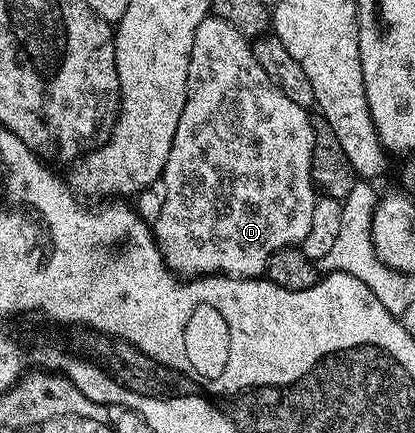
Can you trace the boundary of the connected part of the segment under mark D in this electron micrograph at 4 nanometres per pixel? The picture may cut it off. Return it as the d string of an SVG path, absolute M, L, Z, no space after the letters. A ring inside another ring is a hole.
M210 17L202 21L199 29L195 31L195 45L191 45L191 57L189 58L189 68L187 69L187 101L183 105L183 117L179 117L179 129L175 129L175 141L171 145L171 153L167 157L167 165L165 166L165 174L163 182L167 189L167 201L163 205L163 213L159 213L159 217L152 224L153 234L156 238L157 245L161 249L162 255L166 256L168 262L175 268L176 274L181 277L200 277L202 275L229 275L232 279L255 279L266 274L269 266L269 258L279 249L284 247L296 247L301 244L303 237L307 237L307 229L311 229L311 213L313 212L313 204L315 202L315 188L313 186L313 178L311 177L311 153L313 152L313 120L310 112L304 107L295 105L295 101L291 101L291 97L287 97L274 83L273 78L263 69L263 65L259 65L259 61L255 57L250 40L239 33L239 29L235 29L235 25L231 25L227 21Z

